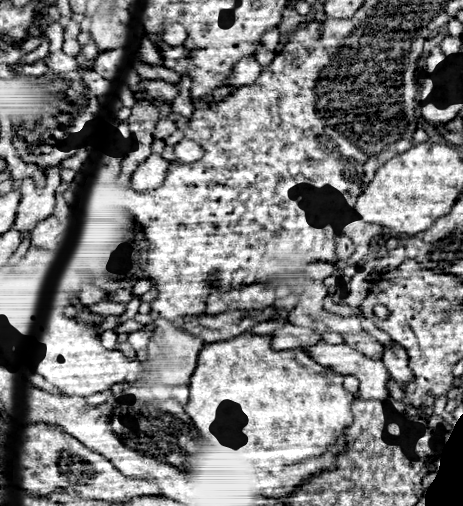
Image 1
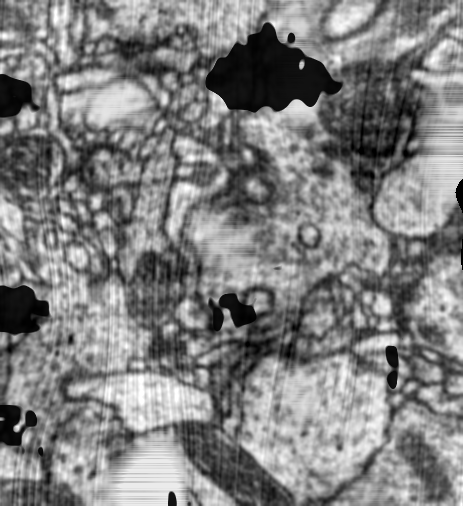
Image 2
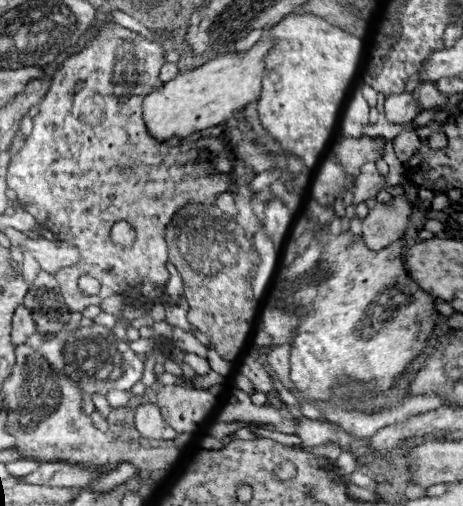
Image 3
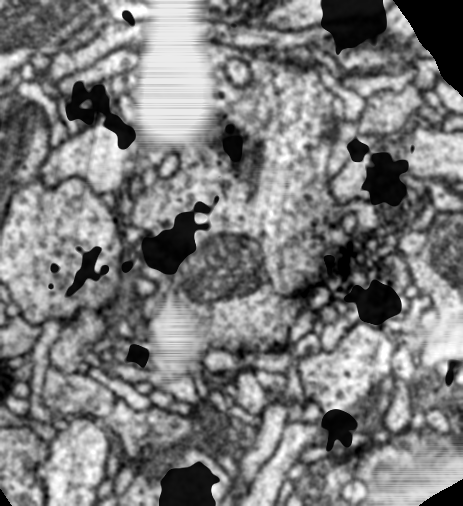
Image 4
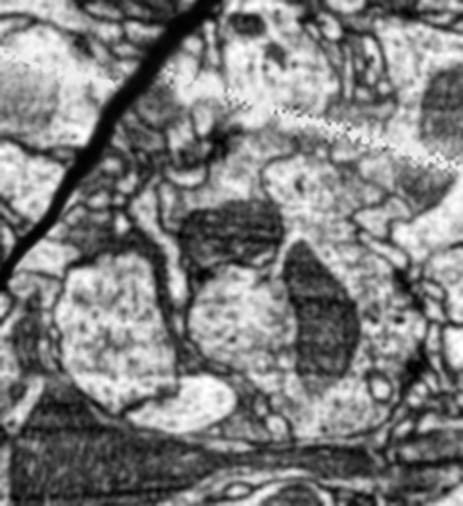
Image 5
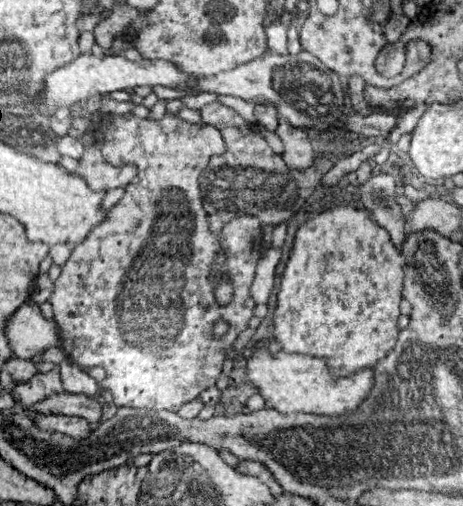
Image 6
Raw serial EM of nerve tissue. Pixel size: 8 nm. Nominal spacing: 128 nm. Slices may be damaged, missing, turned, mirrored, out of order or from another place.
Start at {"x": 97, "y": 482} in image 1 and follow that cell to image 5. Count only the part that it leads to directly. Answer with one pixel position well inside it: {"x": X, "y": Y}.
{"x": 304, "y": 329}

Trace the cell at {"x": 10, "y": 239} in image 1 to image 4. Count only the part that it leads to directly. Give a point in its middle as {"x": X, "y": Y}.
{"x": 355, "y": 179}

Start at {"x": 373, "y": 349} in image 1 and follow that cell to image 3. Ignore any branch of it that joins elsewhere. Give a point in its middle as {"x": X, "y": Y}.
{"x": 429, "y": 96}

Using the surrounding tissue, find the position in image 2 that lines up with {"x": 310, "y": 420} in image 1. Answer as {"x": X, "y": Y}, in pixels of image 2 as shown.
{"x": 360, "y": 444}

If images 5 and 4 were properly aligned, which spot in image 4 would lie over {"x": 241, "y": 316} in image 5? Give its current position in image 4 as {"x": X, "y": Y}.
{"x": 179, "y": 204}

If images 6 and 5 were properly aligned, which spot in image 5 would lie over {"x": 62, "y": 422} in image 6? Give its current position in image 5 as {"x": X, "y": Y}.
{"x": 417, "y": 446}

